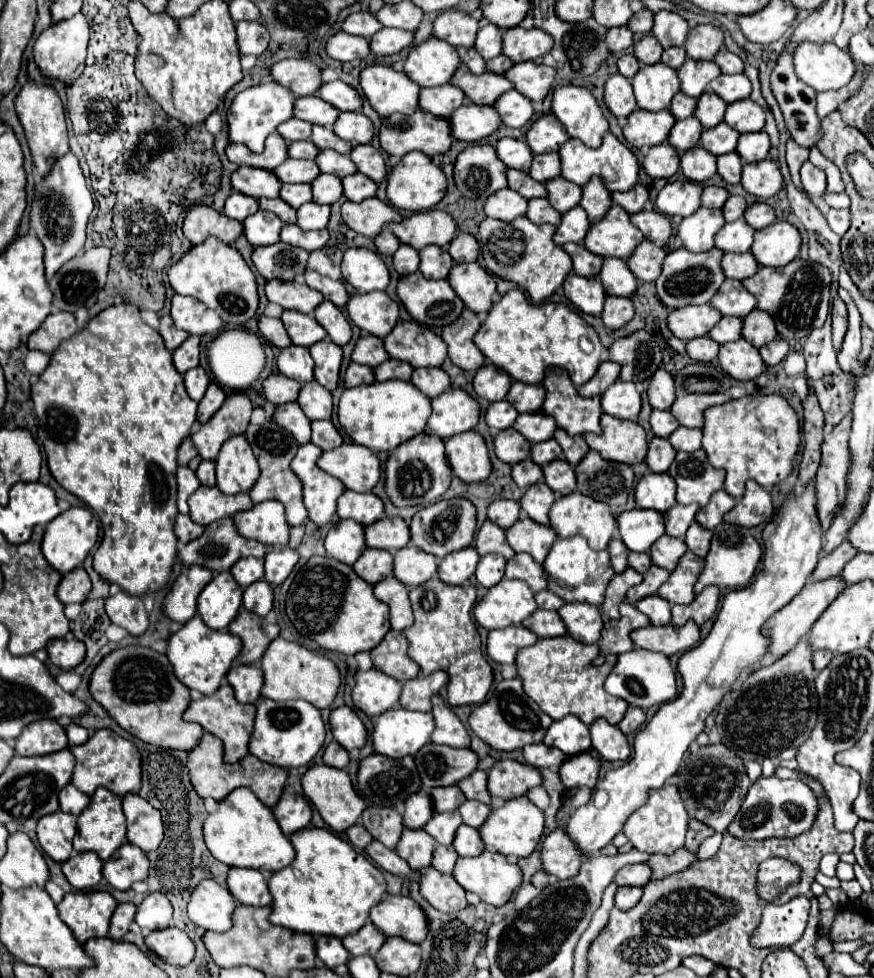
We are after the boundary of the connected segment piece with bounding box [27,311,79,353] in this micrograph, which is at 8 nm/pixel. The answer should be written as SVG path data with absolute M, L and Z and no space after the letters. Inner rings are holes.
M53 311L43 323L41 327L29 337L27 347L29 349L37 349L37 351L47 351L53 353L61 341L73 337L79 331L75 315L73 313L61 313L61 311Z

